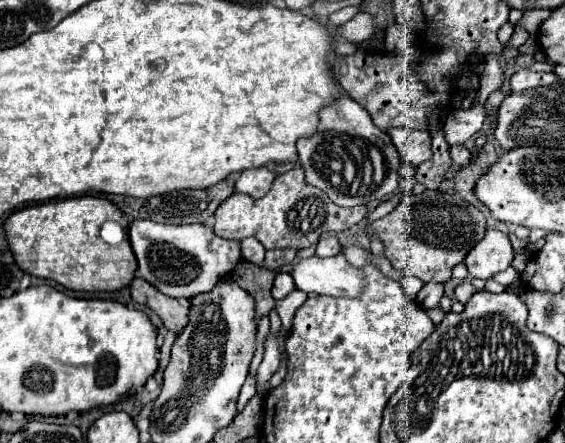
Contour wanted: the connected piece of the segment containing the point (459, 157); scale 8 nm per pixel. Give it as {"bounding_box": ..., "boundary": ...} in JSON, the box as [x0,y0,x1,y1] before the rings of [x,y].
{"bounding_box":[451,145,471,167],"boundary":[[[453,145],[451,147],[451,159],[459,167],[467,167],[471,163],[471,153],[465,145]]]}

